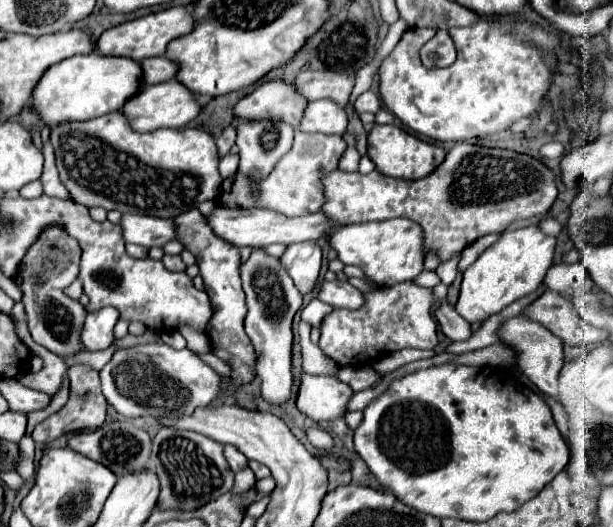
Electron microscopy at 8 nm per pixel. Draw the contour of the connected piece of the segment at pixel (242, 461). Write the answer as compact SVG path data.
M231 444L225 446L225 458L227 458L227 462L229 462L233 472L239 472L247 464L247 458L235 446L231 446Z

